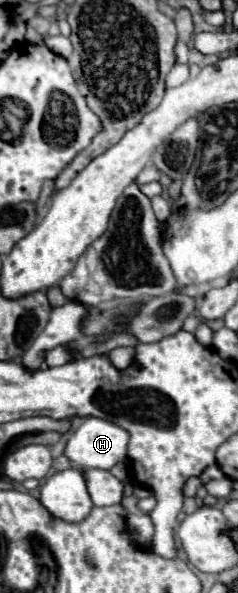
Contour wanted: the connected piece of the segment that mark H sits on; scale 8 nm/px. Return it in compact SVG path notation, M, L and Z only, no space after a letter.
M86 417L86 421L68 439L64 455L74 465L84 467L84 469L112 469L114 463L122 463L126 459L128 439L130 439L128 431L114 425L112 421L106 421L100 417Z

